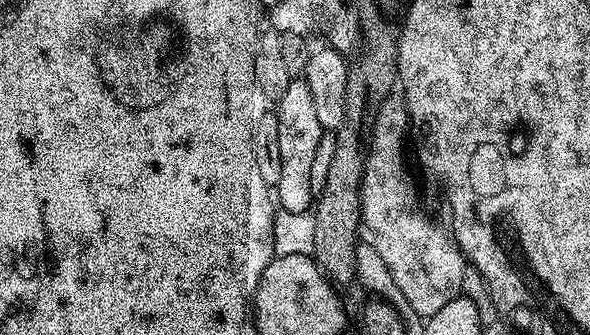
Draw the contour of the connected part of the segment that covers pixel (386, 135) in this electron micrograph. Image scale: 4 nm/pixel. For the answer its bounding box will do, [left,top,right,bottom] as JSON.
[359,89,468,317]

